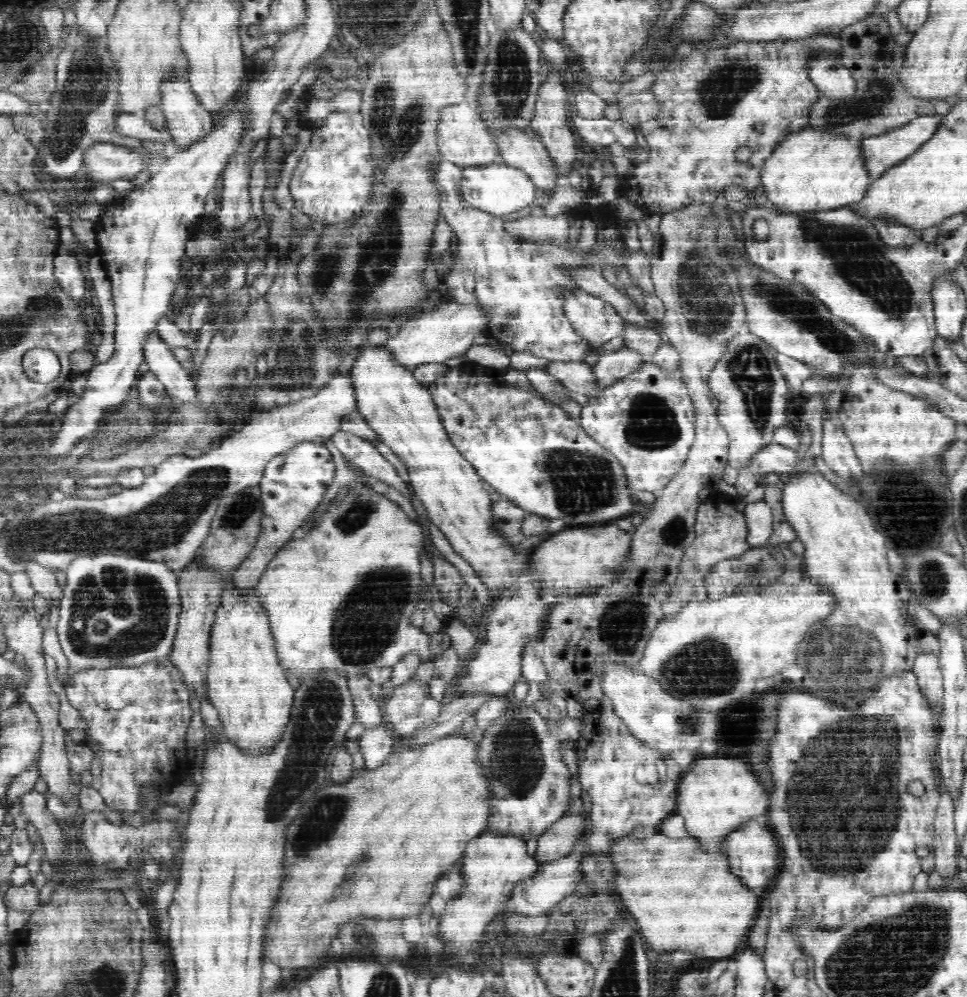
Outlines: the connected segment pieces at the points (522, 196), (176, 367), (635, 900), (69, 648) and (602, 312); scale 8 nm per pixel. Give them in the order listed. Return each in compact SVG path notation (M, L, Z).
M474 164L474 166L462 166L459 171L459 193L462 200L468 205L486 211L490 215L497 217L516 212L523 207L533 206L532 198L536 196L538 190L532 180L515 166L509 164Z
M156 329L146 334L144 362L148 364L150 372L154 372L160 378L160 382L166 386L168 394L178 396L180 401L194 400L196 390L194 390L192 380L182 370L182 366L176 362L170 348L162 342Z
M654 831L650 832L644 840L630 838L630 840L624 840L621 844L613 846L613 854L609 858L613 859L613 864L617 868L615 885L618 886L618 894L622 894L622 898L628 904L630 912L640 920L642 932L644 932L644 936L648 938L648 942L652 944L654 950L692 950L692 952L702 950L698 954L708 956L708 958L735 957L737 954L734 954L734 952L738 952L742 946L747 946L748 932L754 926L754 920L756 920L756 914L760 910L762 898L758 894L754 894L752 890L748 890L742 884L742 880L730 872L729 858L724 852L704 852L704 850L700 850L700 840L692 835L688 836L688 838L668 838L668 836L662 832Z
M99 553L96 555L80 556L72 562L72 566L62 575L62 583L64 589L64 597L58 597L58 603L61 605L59 609L59 621L57 622L57 636L61 643L65 655L68 657L70 670L68 674L81 670L84 667L114 667L114 666L134 666L138 667L142 664L150 662L170 661L173 656L174 641L178 632L181 601L177 584L176 572L167 568L163 563L154 561L153 559L144 559L129 555L116 555Z
M586 291L574 293L566 302L566 311L578 331L598 349L608 340L623 336L630 326L612 304Z

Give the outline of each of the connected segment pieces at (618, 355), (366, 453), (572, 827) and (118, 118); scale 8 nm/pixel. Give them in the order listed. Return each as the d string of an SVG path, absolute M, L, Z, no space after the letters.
M622 346L618 350L599 353L599 361L593 366L598 382L609 387L617 380L636 374L650 360L640 350Z
M346 430L333 434L331 440L348 462L356 464L365 474L372 474L409 498L409 490L399 478L394 465L384 458L372 442L362 440L361 436Z
M583 813L564 815L559 818L537 840L535 858L541 863L556 860L576 850L586 835L584 822L588 821Z
M118 113L114 118L114 131L116 133L142 140L159 141L168 143L170 133L166 131L158 131L147 121L141 114L122 114Z

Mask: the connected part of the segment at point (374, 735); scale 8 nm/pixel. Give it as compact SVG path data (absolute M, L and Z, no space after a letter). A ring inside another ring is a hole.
M384 727L365 729L357 740L366 769L375 769L385 763L391 750L390 733Z

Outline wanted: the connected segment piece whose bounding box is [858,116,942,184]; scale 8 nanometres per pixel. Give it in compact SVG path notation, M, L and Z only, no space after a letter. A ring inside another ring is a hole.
M940 117L936 118L914 118L911 122L901 125L878 135L864 137L858 142L858 156L862 166L874 184L878 178L882 178L887 170L896 166L899 162L906 160L926 139L930 138L934 128L939 124Z

